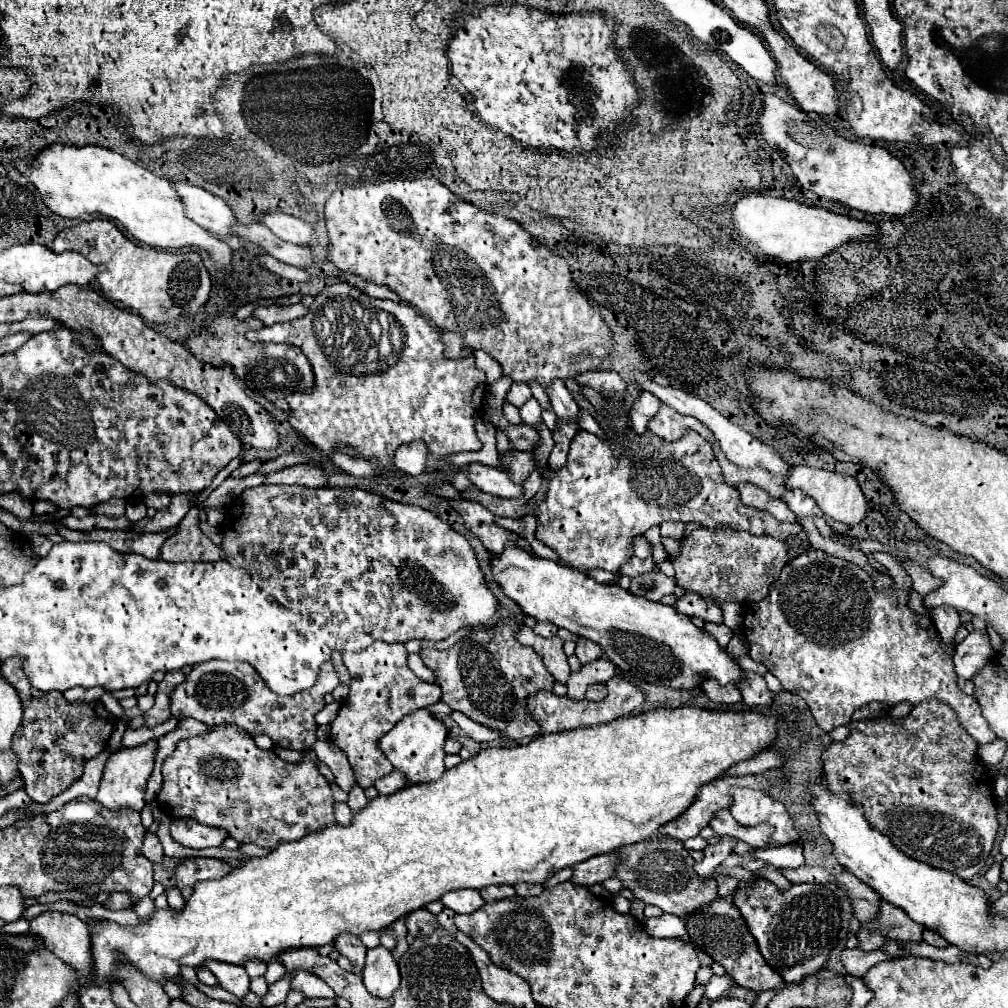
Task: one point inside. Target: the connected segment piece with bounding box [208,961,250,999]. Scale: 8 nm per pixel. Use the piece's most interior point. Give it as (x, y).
(233, 978)

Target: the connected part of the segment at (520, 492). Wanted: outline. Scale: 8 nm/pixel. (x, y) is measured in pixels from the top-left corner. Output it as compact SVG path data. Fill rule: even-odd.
M472 463L468 465L468 479L484 493L492 493L504 499L518 499L524 497L524 485L516 483L508 477L506 471L502 469L494 469L488 465L480 465L480 463Z

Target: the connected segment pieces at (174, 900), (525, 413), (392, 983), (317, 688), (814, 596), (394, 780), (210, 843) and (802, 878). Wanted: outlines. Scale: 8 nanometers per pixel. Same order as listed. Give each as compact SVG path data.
M168 887L166 889L166 897L168 897L168 905L172 909L182 909L184 907L184 897L180 895L180 891L176 887Z
M534 397L528 399L528 401L522 405L520 413L522 413L522 421L524 421L526 425L534 427L534 429L542 423L542 409L540 409L540 405L538 405L538 401L536 401Z
M378 945L368 951L362 981L370 995L380 999L390 999L394 989L400 985L400 969L392 953Z
M208 661L194 665L190 675L186 675L186 681L172 691L170 711L176 719L192 717L206 725L236 725L250 735L264 733L284 749L310 747L316 741L314 713L326 705L324 695L330 693L328 689L334 691L336 683L338 677L330 663L320 669L320 677L312 689L296 693L294 697L280 697L268 689L252 665L240 661Z
M806 551L798 555L784 565L782 575L772 583L766 599L744 605L744 635L748 645L752 643L752 659L764 663L786 691L800 695L808 703L820 729L826 733L840 725L848 725L852 713L872 701L890 707L908 701L916 707L922 701L940 699L956 711L958 723L978 745L996 741L978 701L960 691L952 651L942 643L934 623L928 617L912 613L906 607L904 595L878 593L866 571L854 563L832 557L824 551Z
M396 771L374 783L374 787L378 789L380 795L392 795L392 793L404 789L406 785L408 785L408 781L404 781L404 777L400 777L400 773L396 773Z
M174 819L170 823L170 837L190 849L204 849L204 847L218 847L228 837L222 829L212 829L200 825L192 819Z
M802 865L798 869L782 869L782 875L792 883L820 883L820 881L834 881L834 877L824 871L822 867L808 867Z

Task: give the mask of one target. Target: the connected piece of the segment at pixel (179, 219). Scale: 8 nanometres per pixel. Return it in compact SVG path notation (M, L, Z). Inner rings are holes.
M50 145L36 157L36 161L16 161L16 167L36 185L42 201L62 217L76 219L84 213L104 215L118 221L140 243L160 249L198 247L204 249L208 257L220 265L220 269L232 269L234 251L222 239L214 237L186 217L186 209L180 195L172 187L172 181L144 169L120 153L94 145Z

